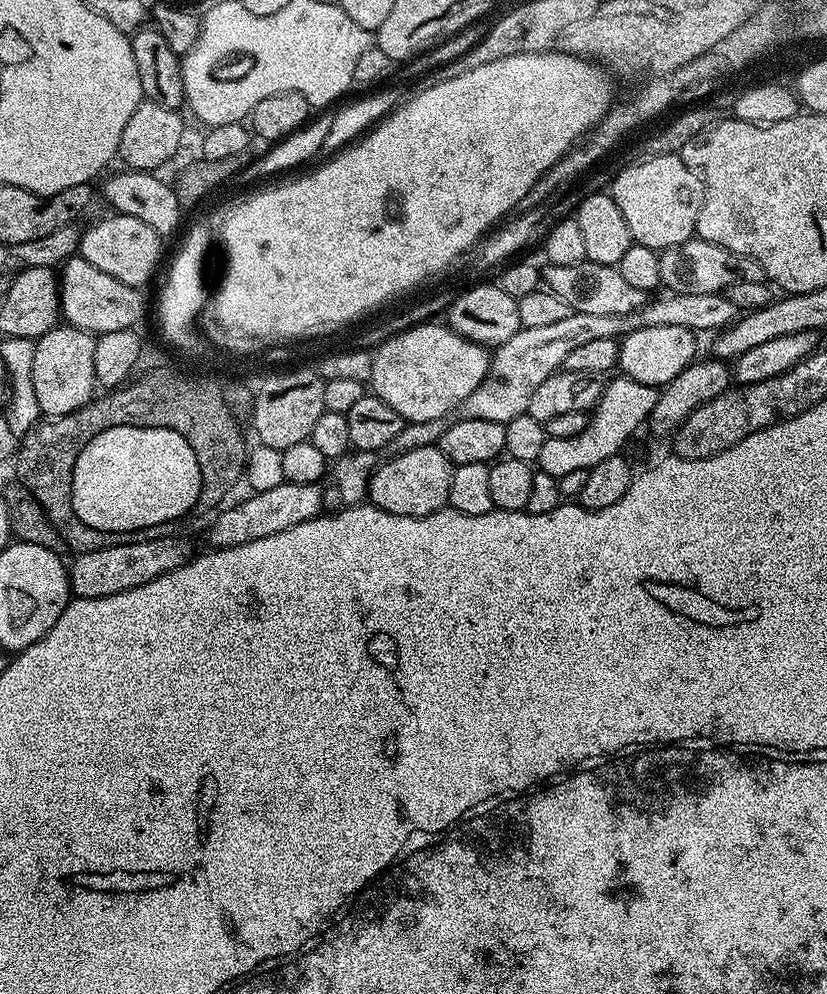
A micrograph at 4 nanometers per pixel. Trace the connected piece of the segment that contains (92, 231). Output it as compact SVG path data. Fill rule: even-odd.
M108 214L105 220L97 222L93 228L85 227L80 237L78 255L90 266L98 266L98 270L124 282L126 286L143 289L143 284L156 272L160 264L160 244L162 238L146 222L133 216Z

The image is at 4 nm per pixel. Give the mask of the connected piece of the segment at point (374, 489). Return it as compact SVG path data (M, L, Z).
M436 444L422 446L414 450L406 450L389 455L389 460L379 463L373 469L372 477L368 480L367 499L376 508L386 510L390 514L399 516L429 516L440 511L448 504L450 494L450 478L452 477L453 463L446 458L446 454Z

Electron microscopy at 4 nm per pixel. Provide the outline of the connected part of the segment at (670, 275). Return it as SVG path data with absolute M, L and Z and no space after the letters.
M699 238L687 240L673 248L663 249L659 253L659 257L660 282L669 293L714 294L715 292L724 292L730 285L736 284L739 280L742 282L765 282L766 280L762 266L758 266L756 260L752 260L749 256L739 256L714 242L706 242Z

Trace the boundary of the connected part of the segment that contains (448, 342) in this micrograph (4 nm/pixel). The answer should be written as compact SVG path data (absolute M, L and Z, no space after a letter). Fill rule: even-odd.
M436 322L417 324L388 337L372 357L371 391L410 424L442 420L447 412L455 413L462 401L478 390L490 367L485 345L458 335L447 323L432 323Z

